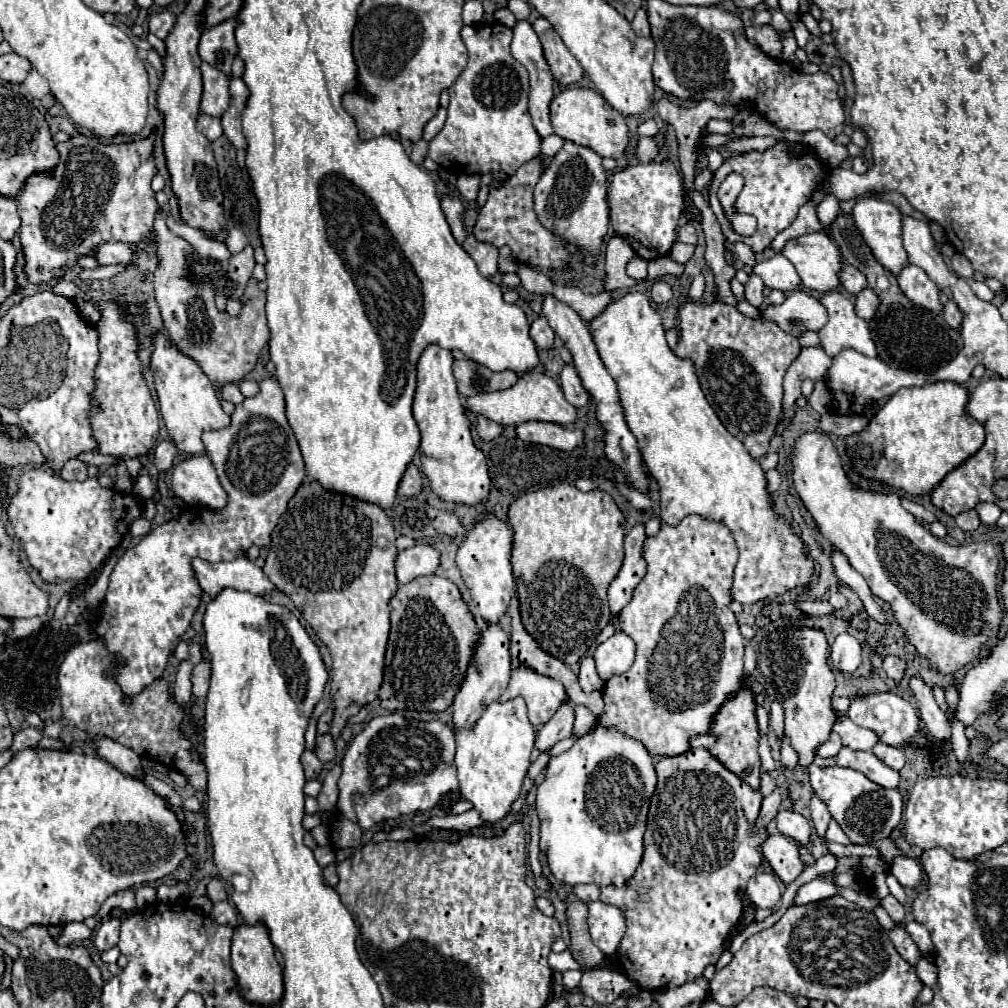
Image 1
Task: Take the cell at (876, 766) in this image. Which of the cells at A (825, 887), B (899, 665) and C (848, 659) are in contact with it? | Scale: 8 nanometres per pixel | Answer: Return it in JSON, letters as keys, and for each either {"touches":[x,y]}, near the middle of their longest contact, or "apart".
{"A":"apart","B":"apart","C":"apart"}

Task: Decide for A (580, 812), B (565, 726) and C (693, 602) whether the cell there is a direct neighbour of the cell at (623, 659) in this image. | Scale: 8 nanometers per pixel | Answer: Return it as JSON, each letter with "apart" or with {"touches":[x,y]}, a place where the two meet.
{"A":"apart","B":"apart","C":{"touches":[634,656]}}

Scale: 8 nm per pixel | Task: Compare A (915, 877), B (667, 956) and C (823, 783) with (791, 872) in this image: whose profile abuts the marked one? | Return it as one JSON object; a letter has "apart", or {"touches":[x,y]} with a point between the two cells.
{"A":"apart","B":{"touches":[762,844]},"C":"apart"}

